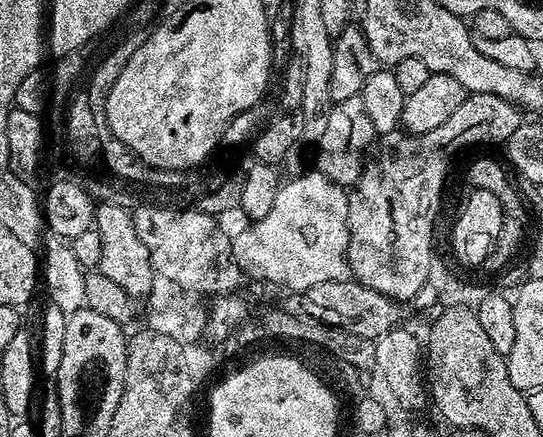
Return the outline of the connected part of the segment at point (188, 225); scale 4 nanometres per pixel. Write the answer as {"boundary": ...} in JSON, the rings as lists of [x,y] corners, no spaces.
{"boundary":[[[140,207],[132,211],[134,229],[138,237],[142,237],[142,245],[146,245],[146,253],[150,253],[152,267],[157,275],[174,281],[184,293],[201,291],[211,297],[223,297],[229,293],[239,292],[240,282],[246,276],[232,255],[232,239],[219,227],[217,216],[207,215],[198,209],[192,211],[171,211],[168,207]]]}

